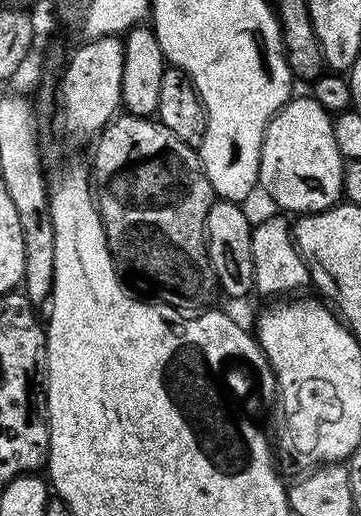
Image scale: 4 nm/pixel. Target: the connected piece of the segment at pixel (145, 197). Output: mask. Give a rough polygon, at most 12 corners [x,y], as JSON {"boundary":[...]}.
{"boundary":[[115,116],[92,184],[118,275],[186,314],[220,292],[216,197],[161,120]]}

